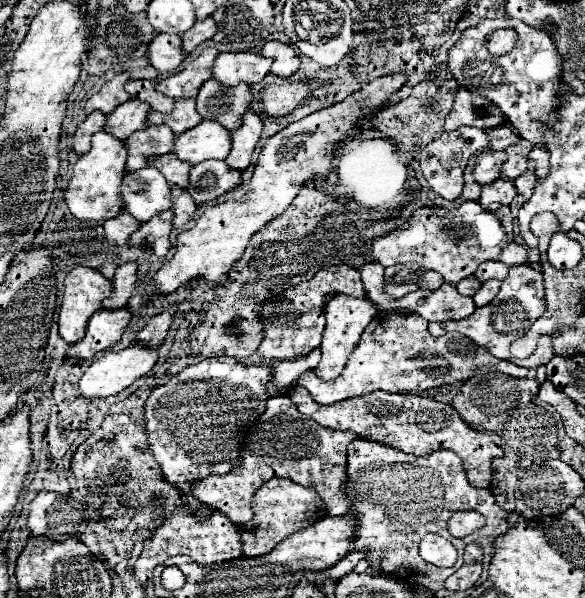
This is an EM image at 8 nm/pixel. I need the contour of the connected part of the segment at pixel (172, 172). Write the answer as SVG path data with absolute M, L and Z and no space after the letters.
M172 152L150 157L148 165L158 168L166 176L170 186L186 188L188 182L190 182L190 168L192 166L178 160L177 156Z

